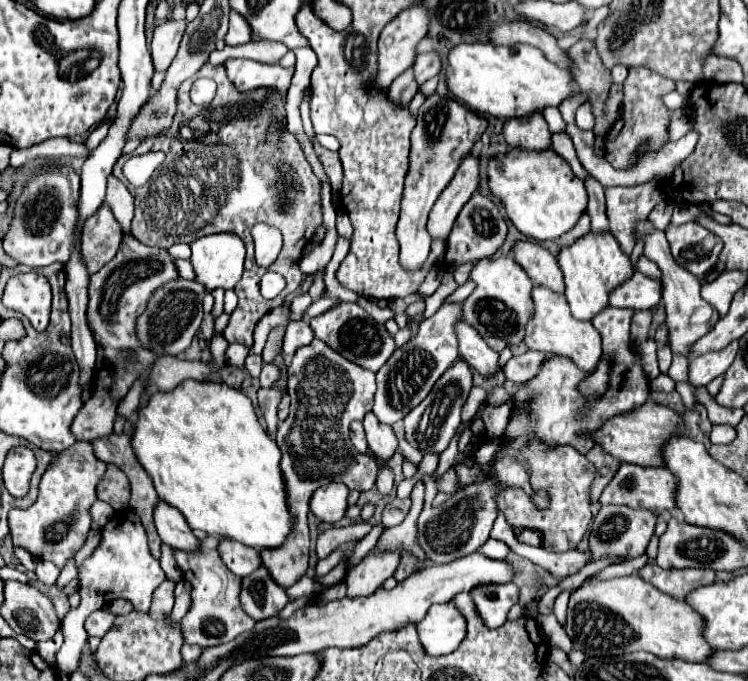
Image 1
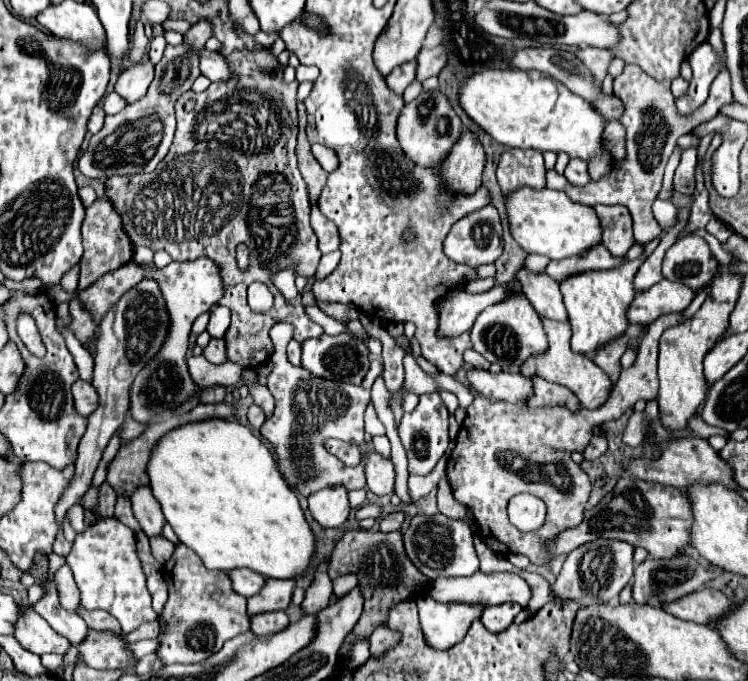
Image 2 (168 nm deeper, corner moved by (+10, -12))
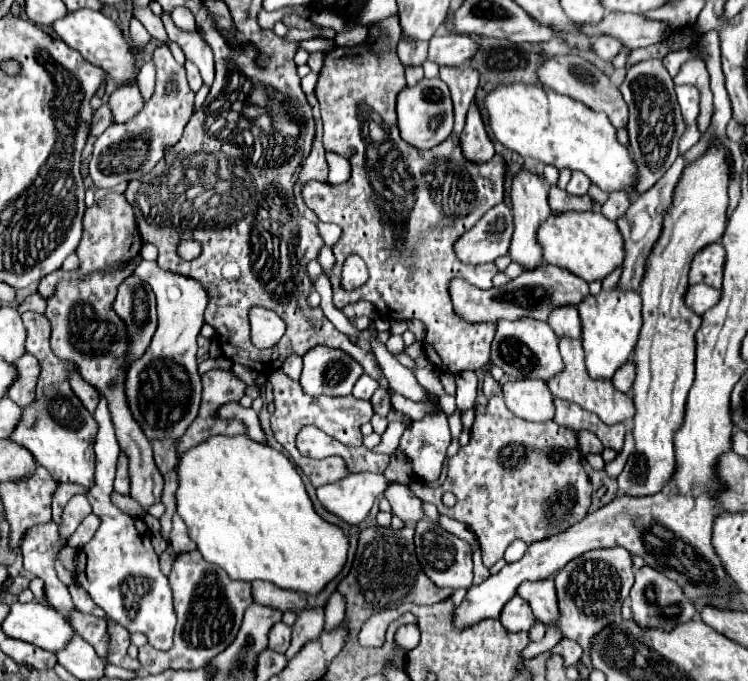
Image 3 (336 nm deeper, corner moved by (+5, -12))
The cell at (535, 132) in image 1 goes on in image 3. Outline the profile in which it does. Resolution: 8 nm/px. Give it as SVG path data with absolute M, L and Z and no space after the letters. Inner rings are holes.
M522 168L512 178L510 200L512 200L512 214L514 214L514 234L512 234L512 244L510 244L508 254L514 262L522 264L526 270L532 270L542 262L542 248L536 242L536 230L538 230L538 224L550 216L548 186L546 186L544 176L534 174L528 168Z

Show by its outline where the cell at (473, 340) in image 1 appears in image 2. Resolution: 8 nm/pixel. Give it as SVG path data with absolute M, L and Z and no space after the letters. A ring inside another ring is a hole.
M469 370L467 378L471 382L471 388L489 400L525 404L529 396L533 396L533 382L523 374L491 374L483 370Z

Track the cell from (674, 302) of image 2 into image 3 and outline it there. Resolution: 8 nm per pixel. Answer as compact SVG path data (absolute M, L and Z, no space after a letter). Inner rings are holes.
M694 284L686 290L686 304L690 304L692 312L704 314L708 308L712 308L720 298L720 290L710 288L708 284Z

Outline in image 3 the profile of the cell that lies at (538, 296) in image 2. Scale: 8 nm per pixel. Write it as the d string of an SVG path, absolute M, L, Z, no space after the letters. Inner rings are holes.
M566 306L566 308L554 308L548 316L548 324L556 332L556 336L572 336L580 338L580 318L576 312L576 306Z

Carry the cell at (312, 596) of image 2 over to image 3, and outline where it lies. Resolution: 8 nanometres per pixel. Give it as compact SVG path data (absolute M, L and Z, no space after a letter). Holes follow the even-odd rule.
M304 608L298 618L296 624L292 626L292 644L286 650L288 660L308 642L320 636L320 632L324 630L324 608Z

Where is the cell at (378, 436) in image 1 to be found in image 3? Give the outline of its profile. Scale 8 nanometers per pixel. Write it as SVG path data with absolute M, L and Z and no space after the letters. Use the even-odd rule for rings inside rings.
M390 482L386 486L386 494L382 494L382 498L386 498L390 502L392 514L396 514L404 522L418 522L424 518L418 496L414 496L414 492L410 492L410 488L406 484Z

